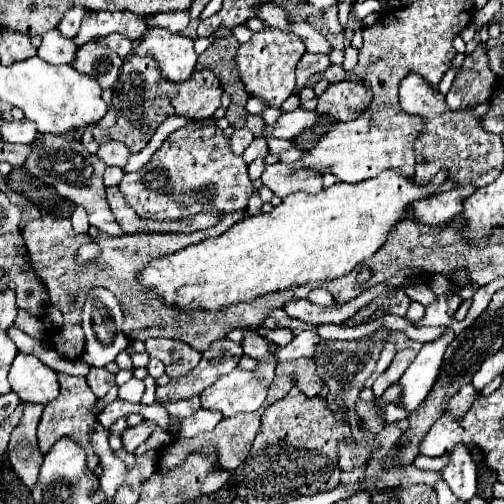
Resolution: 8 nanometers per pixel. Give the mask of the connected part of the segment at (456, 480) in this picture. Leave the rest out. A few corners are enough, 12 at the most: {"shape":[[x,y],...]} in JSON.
{"shape":[[456,444],[444,480],[462,500],[476,494],[476,464]]}

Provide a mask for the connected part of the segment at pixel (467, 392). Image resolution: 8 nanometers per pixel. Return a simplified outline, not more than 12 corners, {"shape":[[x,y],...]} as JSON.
{"shape":[[472,384],[448,400],[446,414],[460,418],[478,398]]}

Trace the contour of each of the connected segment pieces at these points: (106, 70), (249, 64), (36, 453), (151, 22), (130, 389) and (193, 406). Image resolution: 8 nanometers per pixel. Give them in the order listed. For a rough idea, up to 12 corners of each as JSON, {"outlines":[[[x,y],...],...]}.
{"outlines":[[[90,40],[78,48],[74,68],[112,88],[120,56]],[[256,32],[236,68],[252,96],[280,106],[296,90],[296,34]],[[24,404],[12,430],[10,464],[28,488],[36,484],[42,460],[36,428],[42,404]],[[166,12],[146,18],[148,26],[184,32],[188,12]],[[130,378],[118,388],[118,398],[138,404],[146,386]],[[200,398],[164,404],[172,420],[194,414],[200,408]]]}

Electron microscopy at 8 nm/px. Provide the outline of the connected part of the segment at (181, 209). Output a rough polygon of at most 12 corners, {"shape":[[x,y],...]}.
{"shape":[[216,124],[168,134],[120,190],[140,218],[246,210],[254,184]]}

